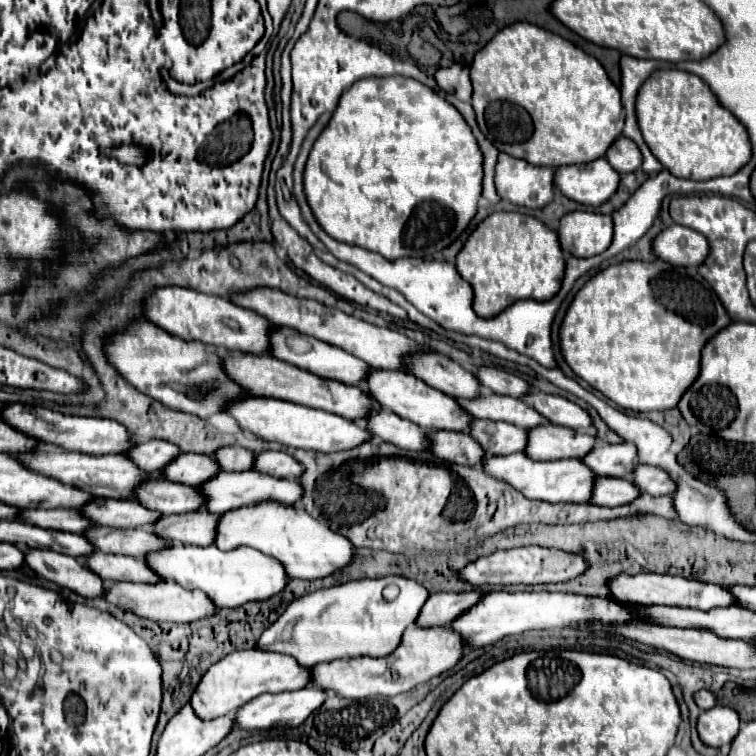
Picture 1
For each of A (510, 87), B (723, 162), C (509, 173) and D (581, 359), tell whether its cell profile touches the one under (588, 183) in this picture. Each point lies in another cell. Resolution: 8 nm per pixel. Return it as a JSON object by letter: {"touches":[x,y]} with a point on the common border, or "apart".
{"A":{"touches":[579,163]},"B":"apart","C":{"touches":[553,179]},"D":"apart"}

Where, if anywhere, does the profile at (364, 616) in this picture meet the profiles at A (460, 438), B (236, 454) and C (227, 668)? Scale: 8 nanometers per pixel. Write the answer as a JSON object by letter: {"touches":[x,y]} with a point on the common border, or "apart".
{"A":"apart","B":"apart","C":{"touches":[284,653]}}

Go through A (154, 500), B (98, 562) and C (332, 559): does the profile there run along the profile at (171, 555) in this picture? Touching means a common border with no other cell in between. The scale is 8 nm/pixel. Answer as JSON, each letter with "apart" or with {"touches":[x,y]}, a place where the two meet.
{"A":"apart","B":{"touches":[152,569]},"C":{"touches":[257,551]}}

